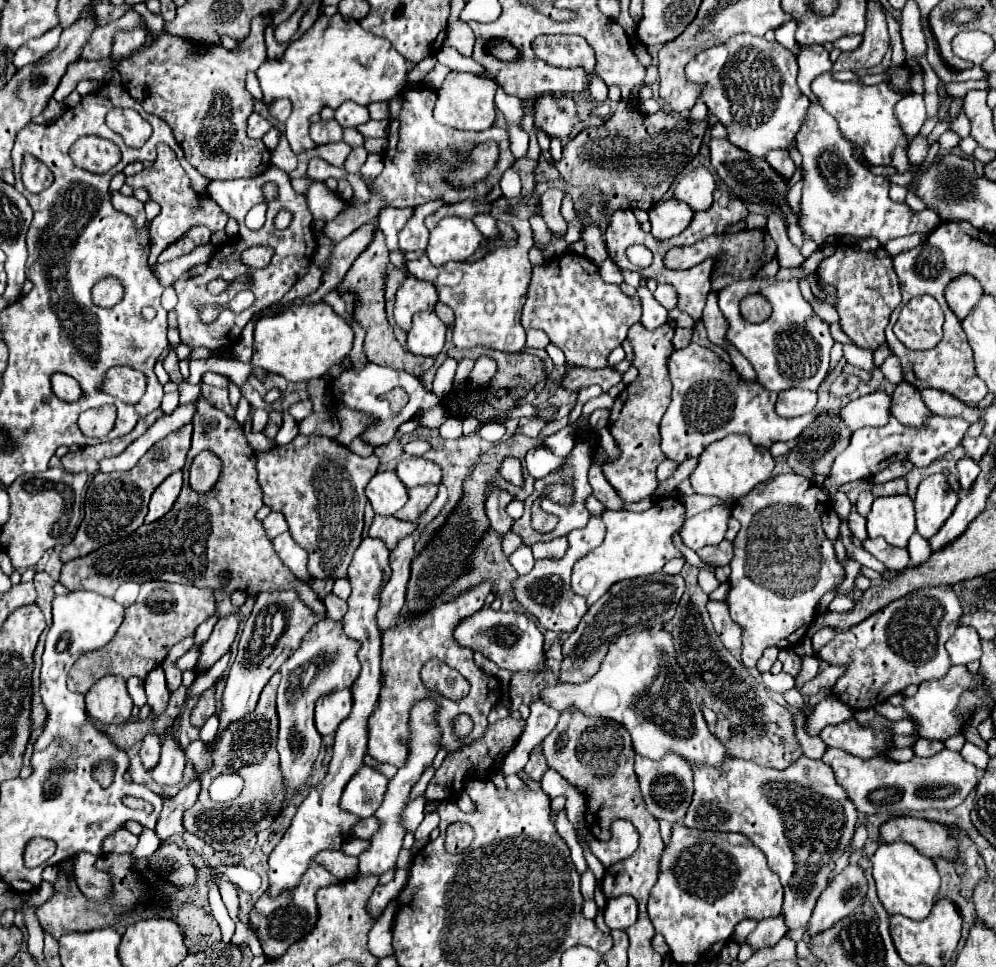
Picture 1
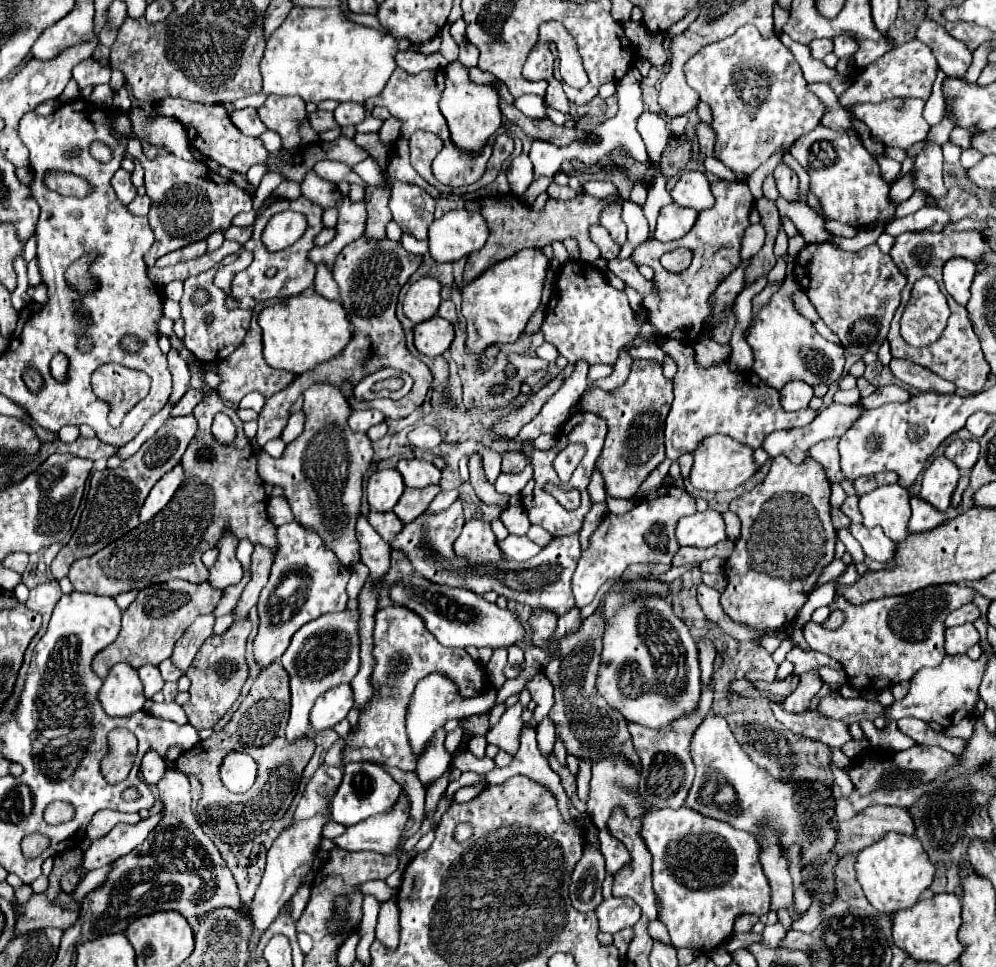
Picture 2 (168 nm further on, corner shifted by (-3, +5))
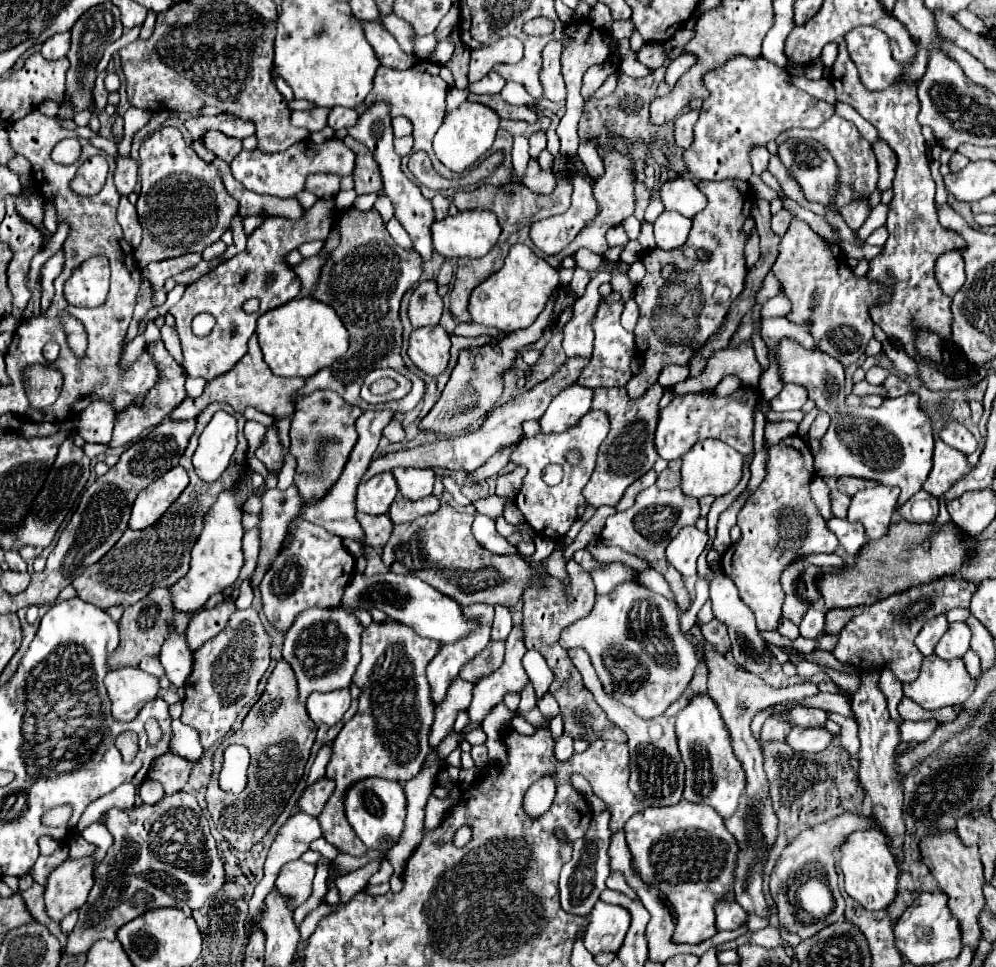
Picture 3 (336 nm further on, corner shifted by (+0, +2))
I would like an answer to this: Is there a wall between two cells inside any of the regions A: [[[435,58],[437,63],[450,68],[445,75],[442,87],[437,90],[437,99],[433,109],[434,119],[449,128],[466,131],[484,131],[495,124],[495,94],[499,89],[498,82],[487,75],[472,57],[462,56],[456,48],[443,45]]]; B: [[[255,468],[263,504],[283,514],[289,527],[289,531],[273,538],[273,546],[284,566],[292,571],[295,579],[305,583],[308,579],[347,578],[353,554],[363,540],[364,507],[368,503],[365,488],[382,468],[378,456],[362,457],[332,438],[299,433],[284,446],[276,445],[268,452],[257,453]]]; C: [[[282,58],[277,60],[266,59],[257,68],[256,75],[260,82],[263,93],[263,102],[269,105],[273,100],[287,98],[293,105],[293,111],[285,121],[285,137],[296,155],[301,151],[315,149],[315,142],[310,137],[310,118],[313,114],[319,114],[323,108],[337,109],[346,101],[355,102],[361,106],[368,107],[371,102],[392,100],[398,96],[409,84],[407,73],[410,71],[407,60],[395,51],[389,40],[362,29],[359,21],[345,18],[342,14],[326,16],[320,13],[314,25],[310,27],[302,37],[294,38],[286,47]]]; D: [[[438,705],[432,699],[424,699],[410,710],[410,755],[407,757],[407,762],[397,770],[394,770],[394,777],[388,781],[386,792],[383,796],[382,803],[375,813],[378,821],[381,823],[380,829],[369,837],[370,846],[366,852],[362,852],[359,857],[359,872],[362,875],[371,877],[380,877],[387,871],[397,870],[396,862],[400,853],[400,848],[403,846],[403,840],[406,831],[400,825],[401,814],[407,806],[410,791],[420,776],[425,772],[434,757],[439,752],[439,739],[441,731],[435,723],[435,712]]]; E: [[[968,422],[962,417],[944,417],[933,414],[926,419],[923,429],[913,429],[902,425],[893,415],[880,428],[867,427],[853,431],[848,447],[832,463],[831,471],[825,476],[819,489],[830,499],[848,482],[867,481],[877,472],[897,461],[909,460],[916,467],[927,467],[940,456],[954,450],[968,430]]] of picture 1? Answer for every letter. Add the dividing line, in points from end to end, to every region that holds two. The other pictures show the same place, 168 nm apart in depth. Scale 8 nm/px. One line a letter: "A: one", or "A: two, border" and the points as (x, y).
A: two, border (451, 71), (455, 69), (486, 75)
B: two, border (289, 531), (289, 535), (307, 555), (306, 571), (311, 578)
C: one
D: one
E: one

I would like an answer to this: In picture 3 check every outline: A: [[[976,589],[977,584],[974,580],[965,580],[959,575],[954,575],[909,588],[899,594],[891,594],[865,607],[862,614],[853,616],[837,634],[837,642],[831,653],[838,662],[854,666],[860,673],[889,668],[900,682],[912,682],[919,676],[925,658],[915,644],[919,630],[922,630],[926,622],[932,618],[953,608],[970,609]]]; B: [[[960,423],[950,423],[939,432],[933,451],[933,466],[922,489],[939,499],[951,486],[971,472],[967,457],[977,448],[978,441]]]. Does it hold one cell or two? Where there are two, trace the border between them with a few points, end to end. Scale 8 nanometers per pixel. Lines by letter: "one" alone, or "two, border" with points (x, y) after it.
A: one
B: two, border (939, 439), (953, 447), (967, 456)

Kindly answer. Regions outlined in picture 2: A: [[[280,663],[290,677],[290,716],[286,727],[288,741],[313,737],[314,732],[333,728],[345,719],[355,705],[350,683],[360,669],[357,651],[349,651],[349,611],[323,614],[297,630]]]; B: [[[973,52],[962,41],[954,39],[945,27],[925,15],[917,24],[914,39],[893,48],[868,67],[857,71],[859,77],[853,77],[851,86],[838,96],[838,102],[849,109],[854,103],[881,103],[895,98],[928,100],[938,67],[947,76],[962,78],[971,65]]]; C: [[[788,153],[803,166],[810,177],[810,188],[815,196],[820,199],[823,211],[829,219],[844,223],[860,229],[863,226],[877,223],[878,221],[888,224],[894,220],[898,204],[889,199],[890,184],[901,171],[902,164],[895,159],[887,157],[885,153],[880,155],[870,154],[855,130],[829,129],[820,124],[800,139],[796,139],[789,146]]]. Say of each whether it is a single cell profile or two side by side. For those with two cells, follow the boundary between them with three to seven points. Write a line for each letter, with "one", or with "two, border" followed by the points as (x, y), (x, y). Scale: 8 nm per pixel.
A: two, border (349, 684), (342, 683), (328, 688), (312, 704), (308, 713), (308, 724), (314, 731)
B: two, border (914, 38), (923, 42), (932, 51), (938, 66)
C: two, border (872, 154), (879, 167), (880, 176), (889, 184)

